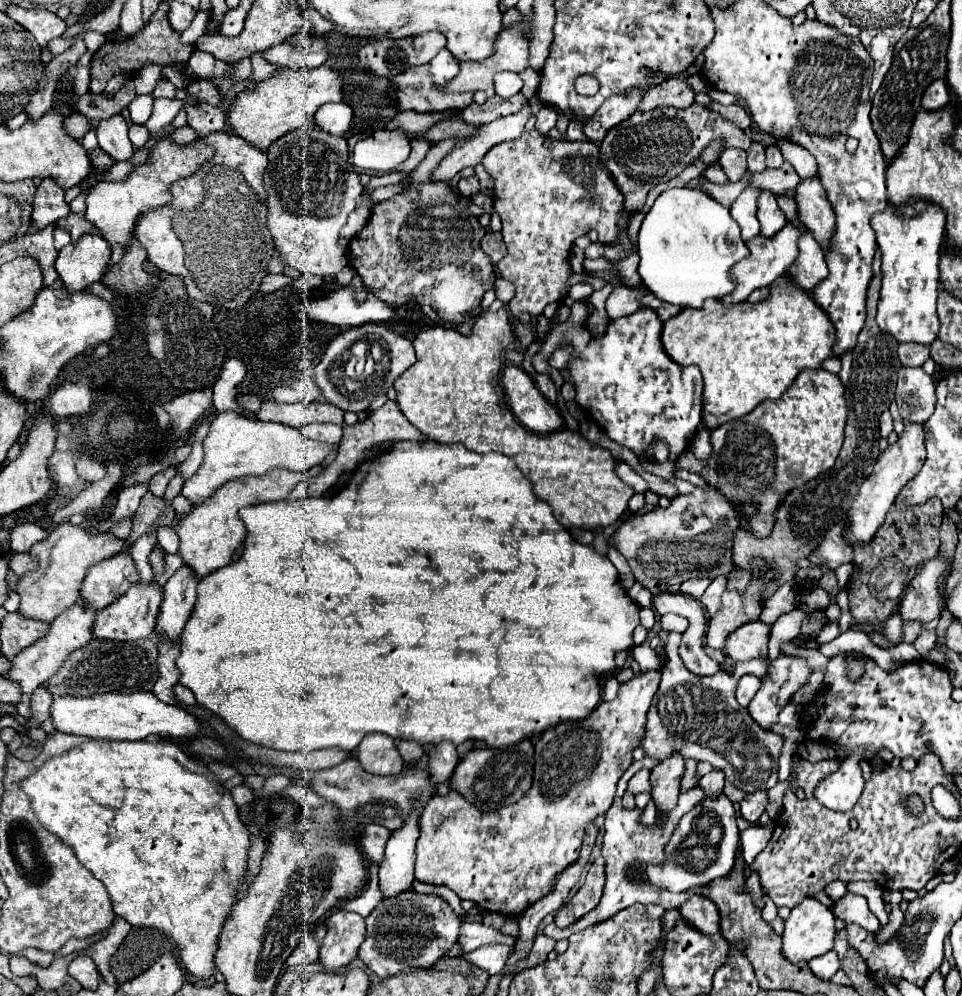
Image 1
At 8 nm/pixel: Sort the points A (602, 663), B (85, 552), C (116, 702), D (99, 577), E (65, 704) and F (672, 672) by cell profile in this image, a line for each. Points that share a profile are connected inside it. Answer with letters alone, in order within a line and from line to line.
A
B
C E
D
F

